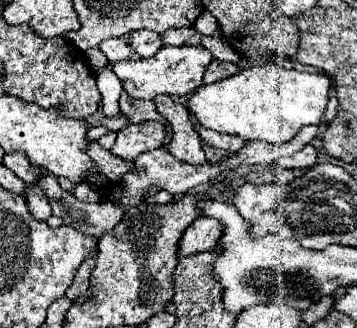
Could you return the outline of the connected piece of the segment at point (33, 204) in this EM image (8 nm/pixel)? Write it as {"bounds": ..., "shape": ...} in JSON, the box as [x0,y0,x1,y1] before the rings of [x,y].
{"bounds":[27,187,51,221],"shape":[[[29,187],[27,189],[27,207],[31,211],[33,217],[39,217],[41,221],[47,221],[51,217],[51,207],[47,203],[47,199],[43,199],[43,191],[39,191],[37,187]]]}

